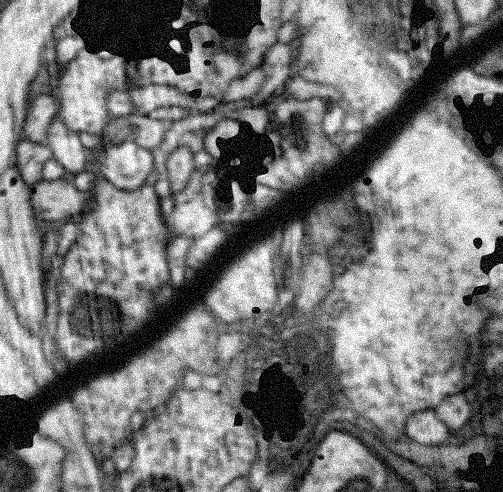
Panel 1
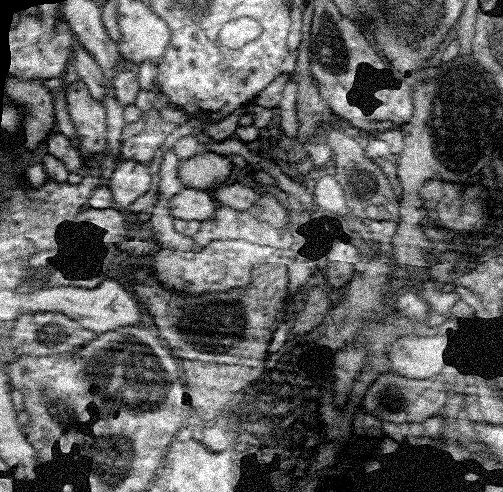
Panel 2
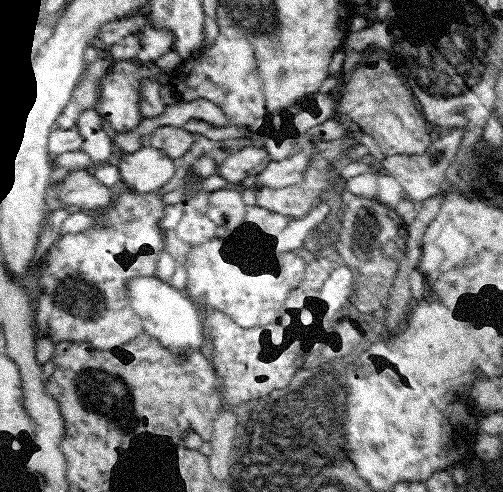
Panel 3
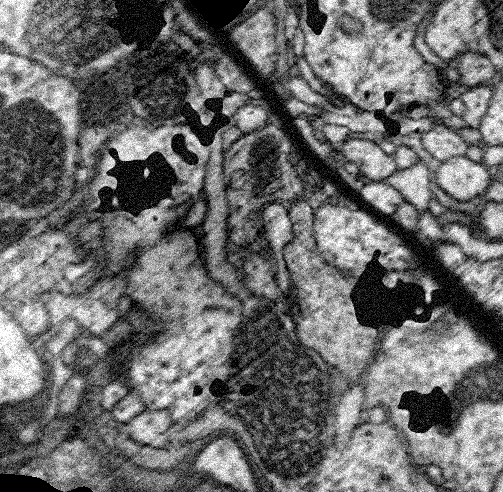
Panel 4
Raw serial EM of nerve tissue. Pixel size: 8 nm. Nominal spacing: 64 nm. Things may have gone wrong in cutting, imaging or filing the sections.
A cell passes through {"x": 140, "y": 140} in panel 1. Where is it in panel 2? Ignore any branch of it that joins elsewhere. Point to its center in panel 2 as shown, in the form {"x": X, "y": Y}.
{"x": 141, "y": 148}

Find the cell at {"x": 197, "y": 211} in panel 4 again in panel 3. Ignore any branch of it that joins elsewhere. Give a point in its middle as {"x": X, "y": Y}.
{"x": 416, "y": 283}

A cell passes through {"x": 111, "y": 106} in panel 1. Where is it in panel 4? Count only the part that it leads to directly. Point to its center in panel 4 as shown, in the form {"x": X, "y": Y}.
{"x": 476, "y": 101}

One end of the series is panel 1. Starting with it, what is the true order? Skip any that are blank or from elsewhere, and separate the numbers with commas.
1, 3, 4, 2

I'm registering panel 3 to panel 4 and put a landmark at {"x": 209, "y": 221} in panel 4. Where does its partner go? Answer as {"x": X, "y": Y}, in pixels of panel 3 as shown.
{"x": 408, "y": 296}

